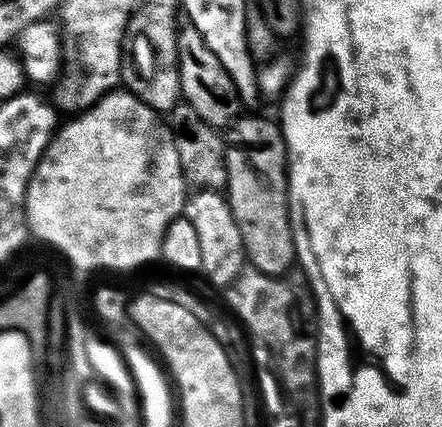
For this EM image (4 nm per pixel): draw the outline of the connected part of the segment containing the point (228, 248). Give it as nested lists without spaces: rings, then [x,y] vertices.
[[[197,191],[187,197],[182,215],[194,226],[198,233],[198,246],[202,250],[202,262],[199,271],[220,290],[240,277],[246,268],[242,230],[238,230],[238,222],[232,213],[232,205],[219,191]]]

